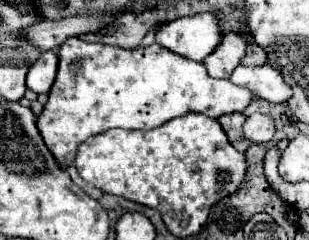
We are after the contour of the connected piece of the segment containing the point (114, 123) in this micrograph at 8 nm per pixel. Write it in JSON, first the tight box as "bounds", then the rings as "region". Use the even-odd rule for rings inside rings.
{"bounds":[36,38,252,168],"region":[[[68,38],[60,46],[58,56],[60,72],[56,74],[42,114],[36,118],[36,126],[40,134],[44,134],[44,142],[60,168],[68,168],[74,162],[76,150],[86,138],[104,130],[150,130],[188,112],[218,118],[232,112],[244,112],[252,100],[248,88],[236,86],[230,80],[216,80],[208,76],[202,62],[168,52],[158,44],[144,50],[126,50]]]}

